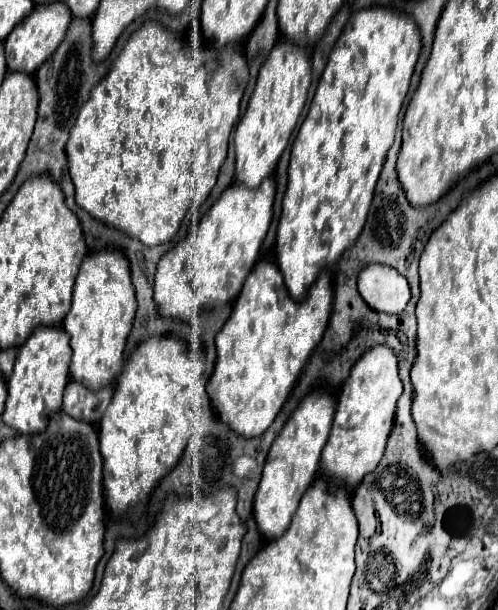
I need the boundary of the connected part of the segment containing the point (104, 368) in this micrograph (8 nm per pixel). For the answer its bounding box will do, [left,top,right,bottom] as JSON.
[63,251,137,389]

